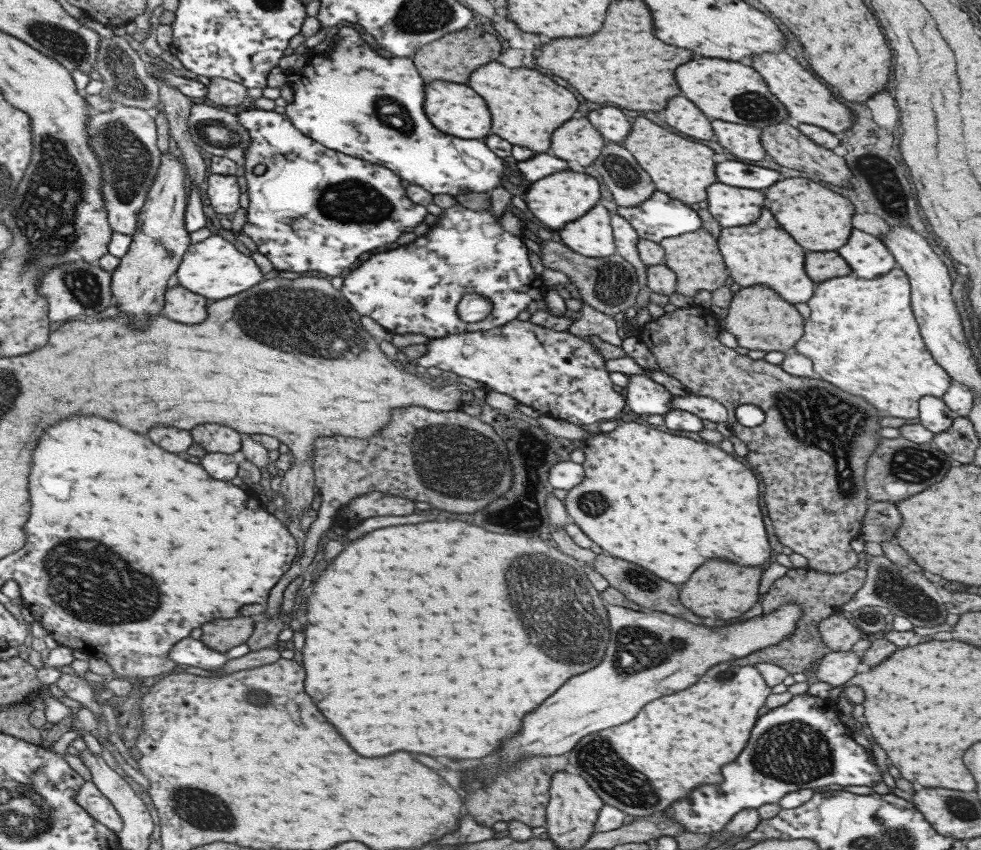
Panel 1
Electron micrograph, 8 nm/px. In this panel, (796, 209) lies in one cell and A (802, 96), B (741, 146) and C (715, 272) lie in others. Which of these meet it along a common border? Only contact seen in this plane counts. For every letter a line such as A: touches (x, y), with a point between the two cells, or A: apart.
A: apart
B: apart
C: apart

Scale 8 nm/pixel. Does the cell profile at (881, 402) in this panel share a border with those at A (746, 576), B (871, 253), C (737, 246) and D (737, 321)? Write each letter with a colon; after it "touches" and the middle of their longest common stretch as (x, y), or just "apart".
A: apart
B: touches (872, 278)
C: touches (812, 293)
D: touches (801, 335)

